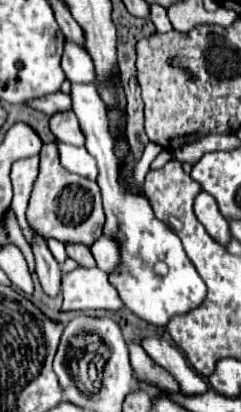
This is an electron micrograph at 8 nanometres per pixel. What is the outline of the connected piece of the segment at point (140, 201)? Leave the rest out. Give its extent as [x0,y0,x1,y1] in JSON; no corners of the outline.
[72,82,206,326]

